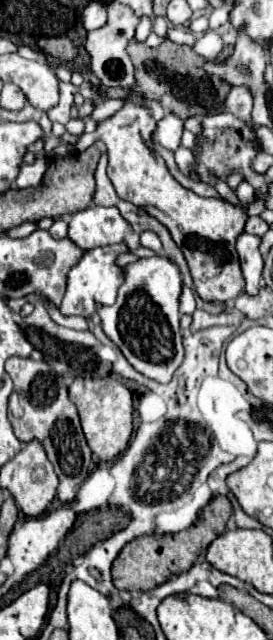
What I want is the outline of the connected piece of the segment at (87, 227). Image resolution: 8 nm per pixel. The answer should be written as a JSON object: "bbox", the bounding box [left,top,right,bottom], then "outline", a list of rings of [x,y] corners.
{"bbox":[68,205,140,251],"outline":[[[92,205],[74,213],[70,217],[68,237],[84,251],[116,243],[126,243],[130,249],[140,247],[138,233],[116,207]]]}

